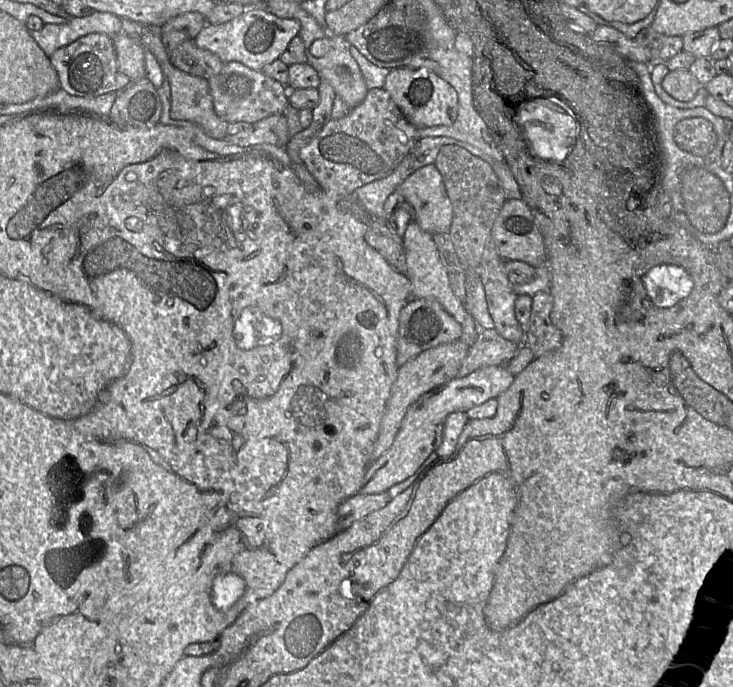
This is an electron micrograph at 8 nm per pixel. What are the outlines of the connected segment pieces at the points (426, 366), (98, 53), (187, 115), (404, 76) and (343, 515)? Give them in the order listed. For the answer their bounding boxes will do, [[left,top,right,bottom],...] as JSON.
[[373,340,469,460],[49,33,131,97],[169,67,228,139],[383,68,458,128],[338,492,391,533]]

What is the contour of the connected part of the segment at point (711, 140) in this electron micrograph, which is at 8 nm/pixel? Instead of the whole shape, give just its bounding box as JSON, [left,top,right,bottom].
[674,117,717,156]

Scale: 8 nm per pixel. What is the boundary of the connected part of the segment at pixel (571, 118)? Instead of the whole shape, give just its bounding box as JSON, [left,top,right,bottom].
[513,97,578,161]

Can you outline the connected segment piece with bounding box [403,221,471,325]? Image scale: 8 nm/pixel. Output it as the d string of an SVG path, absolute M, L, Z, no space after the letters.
M413 221L404 233L403 246L406 255L405 275L412 285L411 299L434 298L448 314L462 325L467 319L467 315L471 315L466 310L464 303L457 298L452 291L446 269L440 260L433 235L423 231L420 226Z

